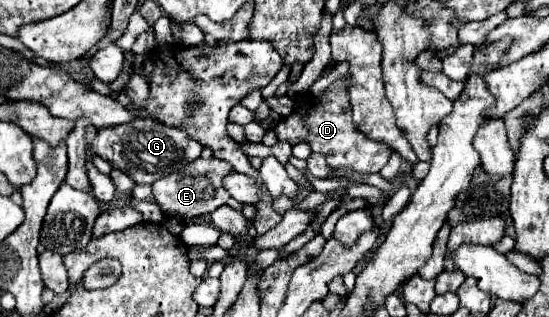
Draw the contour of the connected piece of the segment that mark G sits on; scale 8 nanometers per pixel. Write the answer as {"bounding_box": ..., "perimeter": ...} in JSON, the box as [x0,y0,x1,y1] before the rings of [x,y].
{"bounding_box":[92,118,202,184],"perimeter":[[[138,118],[128,124],[98,130],[92,150],[102,160],[110,162],[112,168],[118,168],[128,174],[136,184],[152,184],[154,180],[170,174],[176,164],[200,158],[202,146],[196,140],[188,140],[184,130],[164,126],[150,118]]]}

